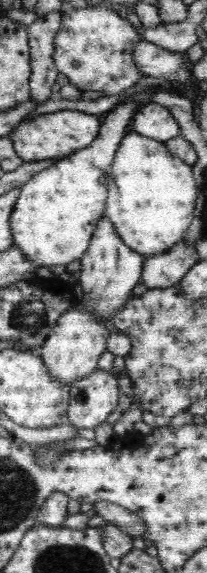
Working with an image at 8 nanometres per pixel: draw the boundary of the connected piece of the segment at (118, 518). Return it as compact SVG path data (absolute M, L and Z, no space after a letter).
M98 500L92 503L92 514L98 514L107 522L115 524L122 532L131 537L144 536L146 523L138 514L122 507L122 505Z

